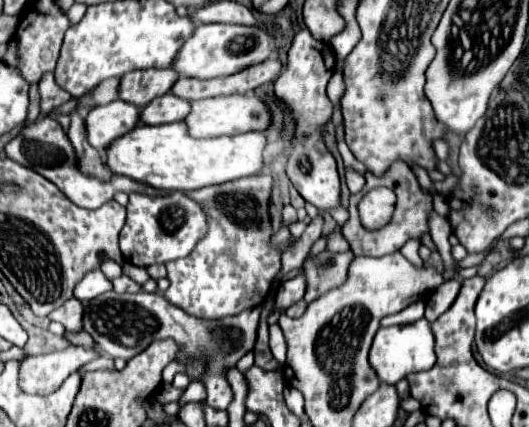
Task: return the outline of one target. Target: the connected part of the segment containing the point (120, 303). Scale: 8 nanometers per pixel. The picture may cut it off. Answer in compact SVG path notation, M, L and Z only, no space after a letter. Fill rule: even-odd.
M115 290L105 292L85 304L83 312L83 330L91 334L101 350L105 350L111 358L129 360L143 352L151 340L175 340L179 352L177 360L187 366L189 360L205 362L205 374L199 378L207 390L207 404L217 410L227 410L233 400L233 390L227 382L227 370L233 368L247 352L253 350L259 308L245 310L237 316L225 316L219 320L197 318L181 308L167 302L161 294L135 292L135 294L119 294Z

